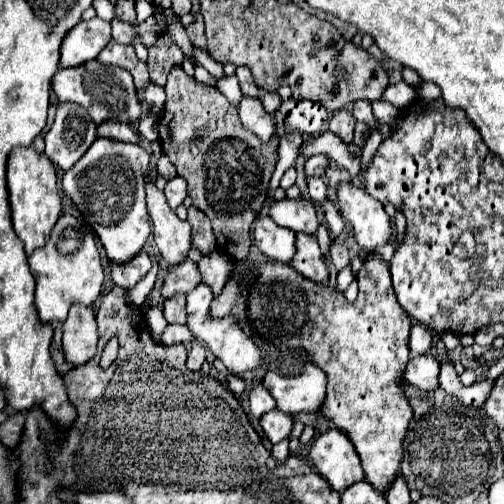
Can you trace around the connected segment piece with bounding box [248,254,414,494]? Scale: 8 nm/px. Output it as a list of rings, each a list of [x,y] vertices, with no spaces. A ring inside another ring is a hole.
[[[376,254],[368,256],[356,280],[360,284],[358,298],[348,302],[342,292],[304,278],[292,266],[268,262],[258,268],[248,316],[260,336],[278,348],[282,344],[304,348],[314,364],[326,372],[328,394],[320,410],[348,434],[362,460],[366,482],[384,494],[394,476],[400,474],[402,440],[414,416],[402,392],[412,320],[394,296],[388,264]]]

